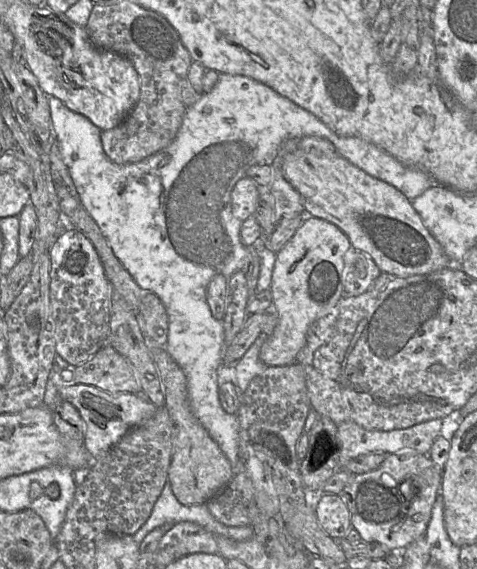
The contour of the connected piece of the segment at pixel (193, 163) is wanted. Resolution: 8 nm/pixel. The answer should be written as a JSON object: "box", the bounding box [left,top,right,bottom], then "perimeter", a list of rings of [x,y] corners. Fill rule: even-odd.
{"box":[47,73,330,474],"perimeter":[[[220,73],[219,80],[214,88],[208,93],[203,93],[200,99],[193,106],[187,108],[182,125],[175,139],[168,147],[154,155],[149,156],[141,162],[119,165],[110,161],[105,155],[101,143],[101,130],[97,126],[95,126],[85,116],[67,108],[58,98],[54,96],[47,97],[56,141],[59,146],[61,157],[75,184],[79,201],[98,225],[115,257],[128,271],[137,285],[142,290],[152,292],[157,295],[164,304],[169,322],[168,339],[165,349],[172,359],[179,365],[186,376],[188,399],[194,416],[208,431],[212,439],[218,444],[219,448],[232,465],[235,474],[237,469],[240,468],[239,419],[237,414],[228,414],[223,410],[218,396],[220,385],[218,369],[222,365],[224,327],[222,321],[216,320],[212,316],[206,297],[207,286],[210,280],[216,274],[223,274],[225,277],[230,278],[234,273],[244,271],[244,268],[247,265],[249,248],[244,246],[241,242],[240,229],[242,221],[236,218],[232,213],[231,193],[235,184],[240,179],[246,177],[246,172],[251,166],[259,164],[272,164],[278,148],[285,141],[289,139],[300,139],[306,136],[320,137],[330,141],[329,133],[322,125],[320,125],[320,119],[314,114],[298,106],[285,96],[279,94],[270,86],[247,76]]]}

